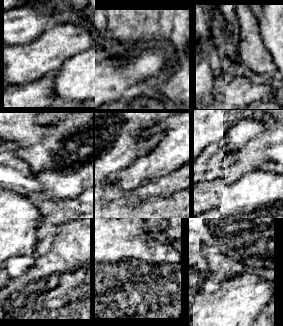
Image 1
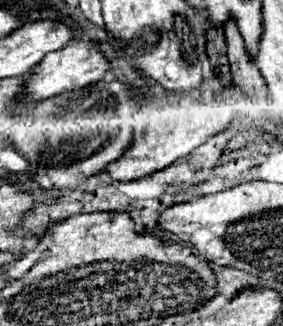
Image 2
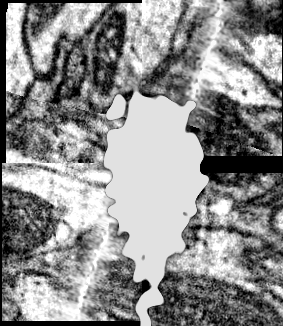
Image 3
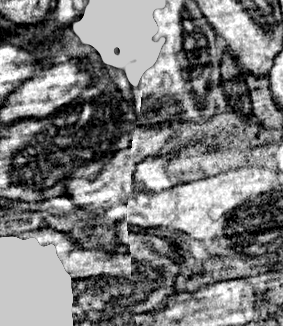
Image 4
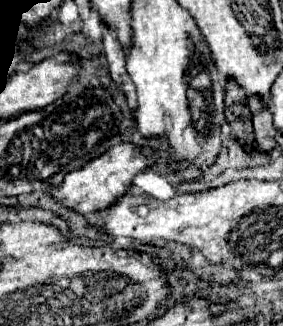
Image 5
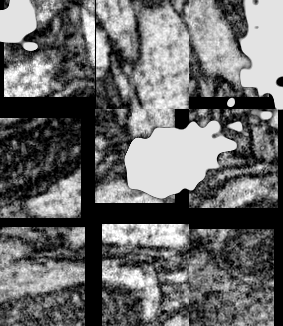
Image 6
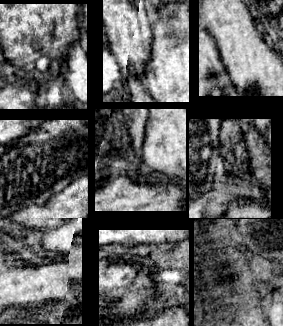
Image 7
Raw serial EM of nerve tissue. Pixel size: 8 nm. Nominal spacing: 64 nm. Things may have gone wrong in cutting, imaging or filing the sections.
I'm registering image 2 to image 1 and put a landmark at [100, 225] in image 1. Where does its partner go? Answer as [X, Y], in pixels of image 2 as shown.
[114, 222]

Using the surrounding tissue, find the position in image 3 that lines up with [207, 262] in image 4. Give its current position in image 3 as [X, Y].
[68, 257]

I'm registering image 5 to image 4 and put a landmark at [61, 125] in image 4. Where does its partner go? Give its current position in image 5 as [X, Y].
[61, 114]

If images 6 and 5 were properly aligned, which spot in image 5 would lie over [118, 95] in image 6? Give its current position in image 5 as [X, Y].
[117, 96]

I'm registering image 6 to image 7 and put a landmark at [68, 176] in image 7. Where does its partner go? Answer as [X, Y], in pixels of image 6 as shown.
[63, 165]

